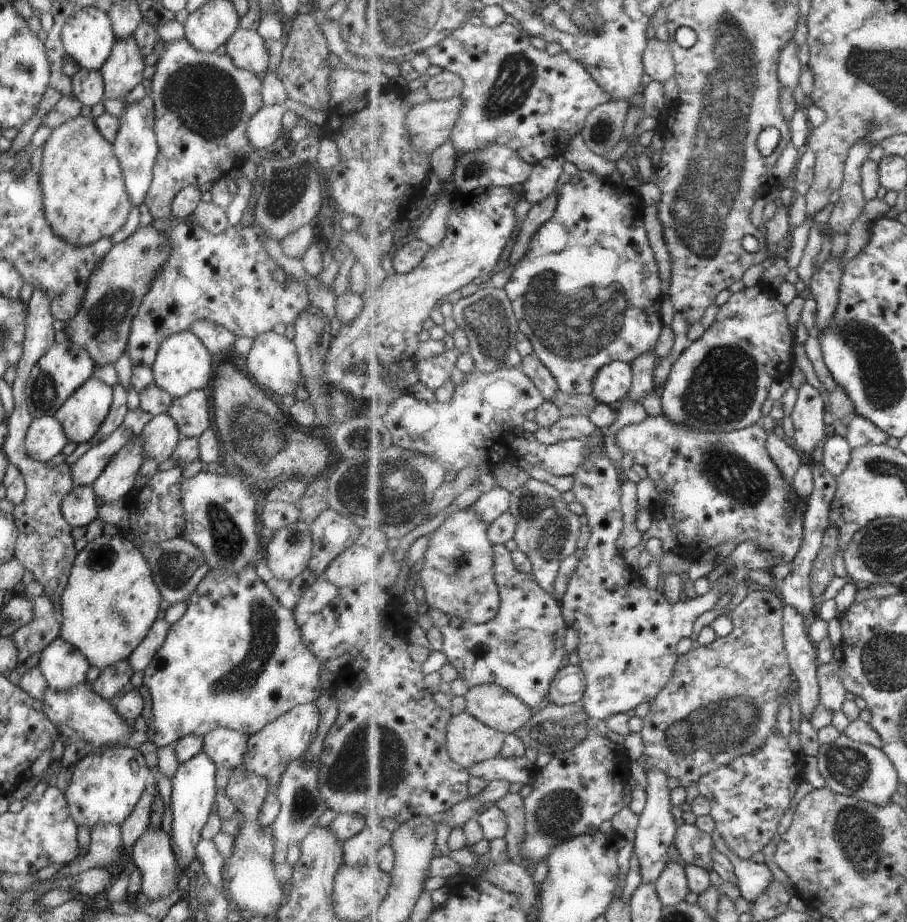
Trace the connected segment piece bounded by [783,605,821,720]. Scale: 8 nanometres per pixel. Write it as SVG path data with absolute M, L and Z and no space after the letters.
M793 606L783 608L783 641L797 688L802 715L810 720L815 708L820 706L820 685L818 682L818 653L808 636L803 616Z

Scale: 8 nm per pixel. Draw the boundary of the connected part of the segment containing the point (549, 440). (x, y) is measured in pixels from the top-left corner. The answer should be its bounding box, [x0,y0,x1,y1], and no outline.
[535,416,598,446]

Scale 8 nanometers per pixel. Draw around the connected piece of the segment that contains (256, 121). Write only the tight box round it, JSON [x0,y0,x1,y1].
[245,104,287,150]

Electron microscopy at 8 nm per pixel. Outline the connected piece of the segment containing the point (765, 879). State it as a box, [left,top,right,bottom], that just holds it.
[711,828,773,902]

